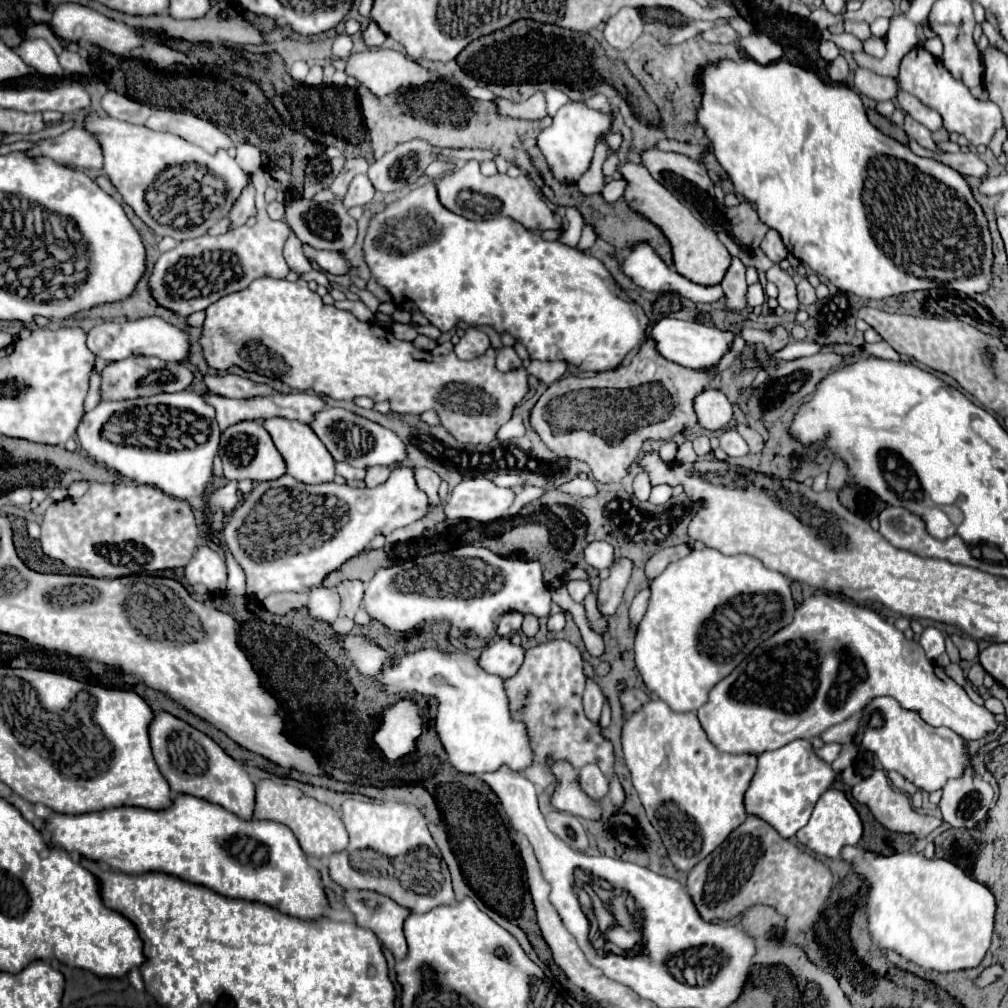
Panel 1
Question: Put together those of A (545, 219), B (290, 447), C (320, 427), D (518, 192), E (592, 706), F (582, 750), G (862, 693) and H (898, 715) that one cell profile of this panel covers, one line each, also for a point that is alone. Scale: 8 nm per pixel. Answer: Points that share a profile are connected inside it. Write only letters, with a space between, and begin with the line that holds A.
A D
B
C
E
F
G
H

